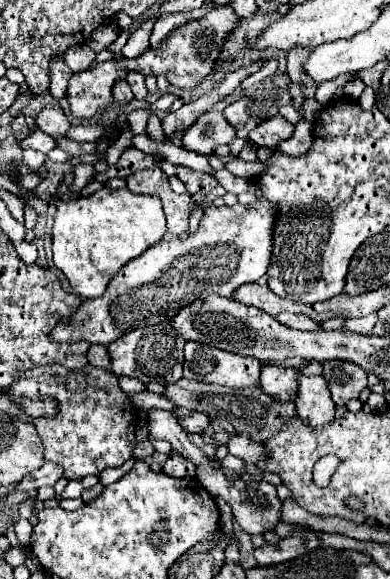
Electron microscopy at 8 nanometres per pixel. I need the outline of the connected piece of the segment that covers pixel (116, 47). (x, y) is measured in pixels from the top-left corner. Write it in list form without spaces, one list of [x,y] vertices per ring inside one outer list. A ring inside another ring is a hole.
[[[122,30],[122,34],[116,38],[116,42],[112,42],[112,44],[108,46],[108,52],[112,52],[112,58],[114,58],[114,60],[122,60],[122,58],[124,58],[124,56],[122,56],[122,48],[124,48],[126,40],[128,40],[128,30]]]

